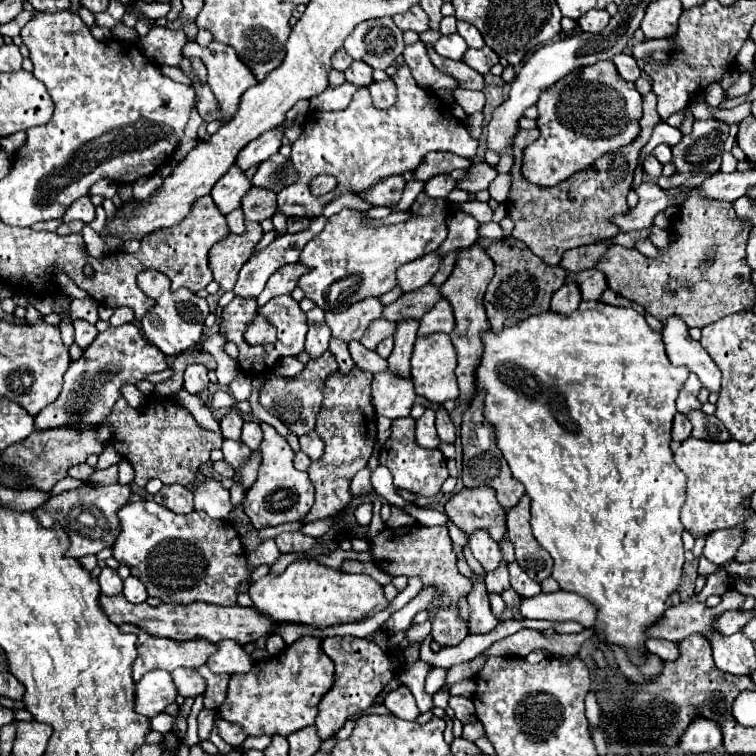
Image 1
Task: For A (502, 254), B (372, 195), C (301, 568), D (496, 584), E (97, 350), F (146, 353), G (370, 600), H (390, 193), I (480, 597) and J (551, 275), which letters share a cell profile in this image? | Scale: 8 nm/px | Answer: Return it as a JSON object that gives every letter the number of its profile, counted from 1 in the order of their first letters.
{"A":1,"B":2,"C":3,"D":4,"E":5,"F":5,"G":3,"H":2,"I":6,"J":1}

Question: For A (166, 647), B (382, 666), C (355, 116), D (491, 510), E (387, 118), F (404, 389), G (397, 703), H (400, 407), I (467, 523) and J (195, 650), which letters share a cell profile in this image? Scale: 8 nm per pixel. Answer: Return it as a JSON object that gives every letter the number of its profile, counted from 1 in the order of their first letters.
{"A":1,"B":2,"C":3,"D":4,"E":3,"F":5,"G":6,"H":5,"I":4,"J":1}

